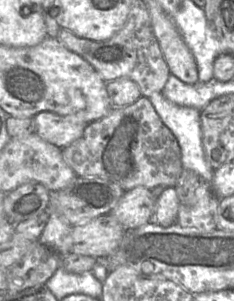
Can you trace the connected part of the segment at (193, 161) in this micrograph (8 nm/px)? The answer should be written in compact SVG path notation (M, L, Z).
M161 92L148 98L163 124L172 132L181 150L183 170L190 170L211 182L214 169L206 162L201 135L201 111L176 105Z

